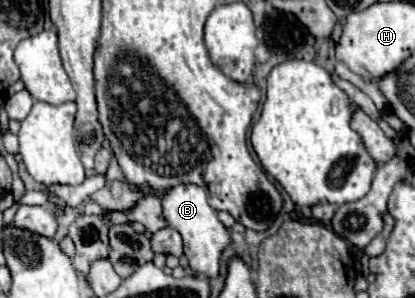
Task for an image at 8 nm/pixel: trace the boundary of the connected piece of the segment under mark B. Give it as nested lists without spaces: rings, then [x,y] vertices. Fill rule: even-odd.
[[[176,185],[162,195],[162,213],[166,223],[176,229],[184,239],[184,255],[190,261],[192,271],[204,273],[206,277],[216,277],[220,269],[220,253],[230,243],[228,229],[218,221],[216,211],[208,205],[206,191],[198,185]]]

